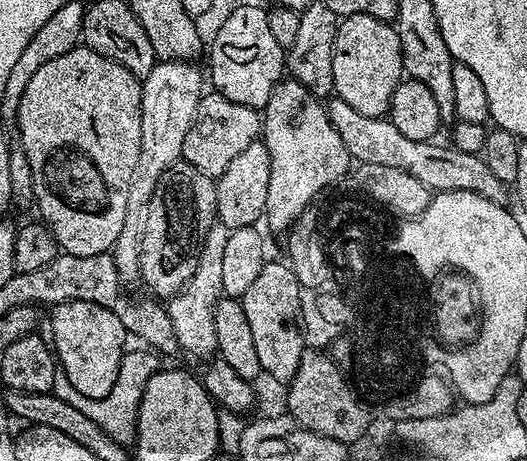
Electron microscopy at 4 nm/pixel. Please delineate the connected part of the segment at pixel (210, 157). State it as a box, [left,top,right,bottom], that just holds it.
[181,93,261,177]

